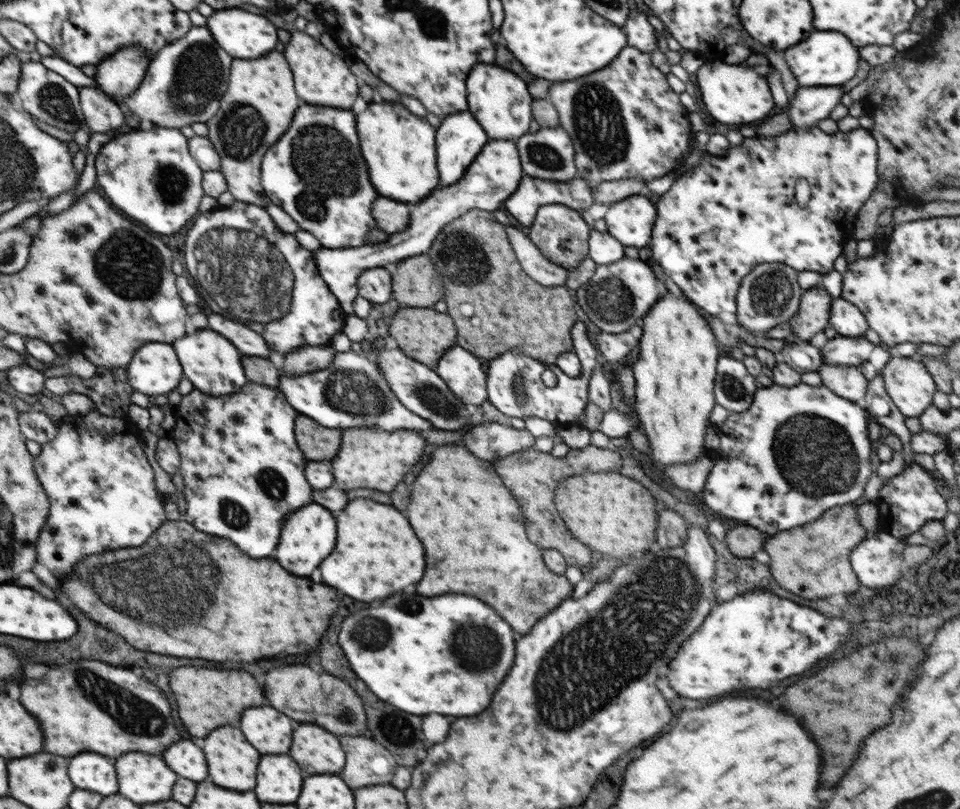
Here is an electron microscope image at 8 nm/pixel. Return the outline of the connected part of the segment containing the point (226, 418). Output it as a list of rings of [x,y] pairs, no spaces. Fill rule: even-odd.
[[[250,383],[246,384],[242,390],[236,393],[222,396],[208,395],[208,393],[202,392],[194,387],[188,395],[182,397],[180,404],[174,410],[174,414],[176,424],[170,433],[170,437],[172,437],[180,450],[181,466],[179,471],[184,480],[183,494],[185,498],[185,501],[181,504],[183,512],[182,519],[195,525],[202,532],[231,540],[234,544],[240,544],[240,548],[244,548],[244,552],[248,552],[248,556],[256,556],[256,558],[270,558],[270,556],[274,556],[276,544],[278,544],[278,538],[280,538],[282,524],[284,524],[285,520],[294,510],[298,510],[298,508],[312,503],[313,500],[312,485],[308,483],[308,479],[304,475],[304,468],[306,468],[308,460],[304,457],[304,453],[300,450],[295,439],[294,425],[295,419],[298,416],[297,410],[292,408],[292,405],[286,400],[286,396],[282,394],[279,387],[270,388],[261,384]],[[179,418],[182,418],[184,424],[190,420],[192,426],[180,426]]]

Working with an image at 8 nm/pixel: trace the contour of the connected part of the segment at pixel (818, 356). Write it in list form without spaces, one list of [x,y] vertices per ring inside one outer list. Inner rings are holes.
[[[807,341],[787,342],[780,352],[782,359],[800,374],[812,372],[823,365],[822,351]]]

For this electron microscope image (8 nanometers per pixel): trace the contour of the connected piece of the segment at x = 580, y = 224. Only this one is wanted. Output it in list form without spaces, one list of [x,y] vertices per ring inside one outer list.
[[[548,204],[542,206],[537,211],[528,238],[547,256],[548,260],[559,264],[570,271],[578,267],[584,257],[588,256],[588,237],[590,237],[591,227],[583,220],[580,212],[563,206],[562,204]]]

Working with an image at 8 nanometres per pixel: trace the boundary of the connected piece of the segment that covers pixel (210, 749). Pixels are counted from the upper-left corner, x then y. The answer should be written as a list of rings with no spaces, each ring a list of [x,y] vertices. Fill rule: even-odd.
[[[232,726],[216,728],[216,732],[212,732],[212,736],[206,738],[204,752],[208,752],[208,764],[212,764],[212,778],[222,788],[236,788],[238,792],[246,792],[256,786],[256,770],[260,754],[238,728]]]

